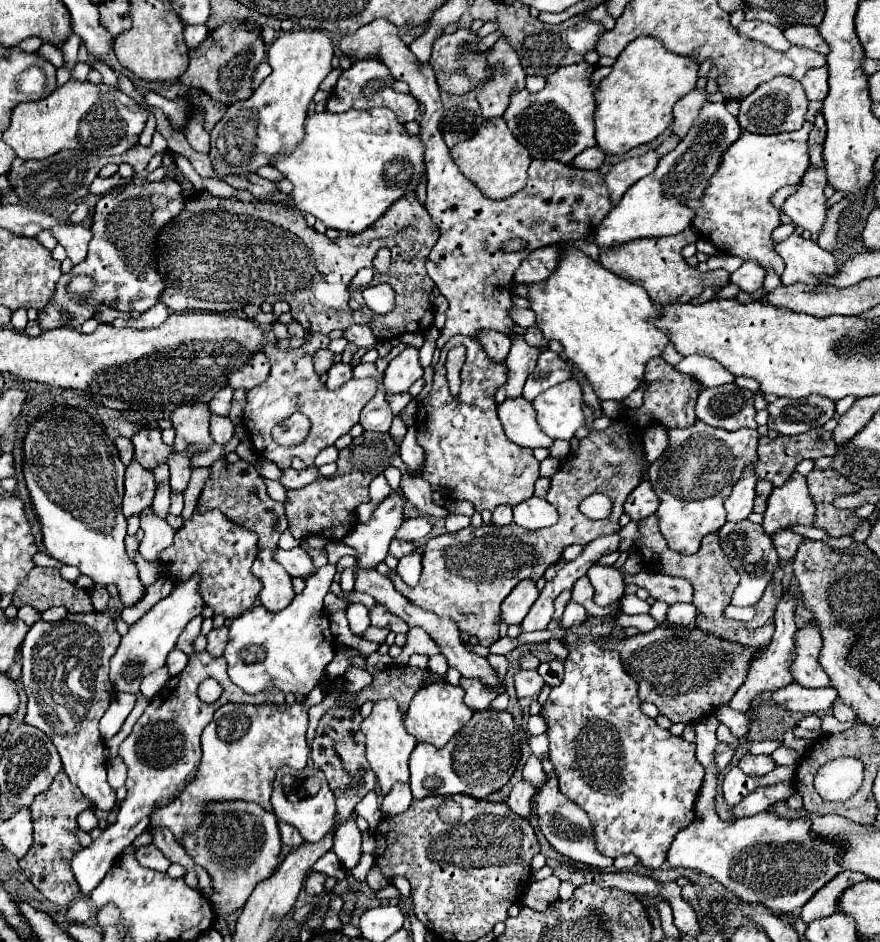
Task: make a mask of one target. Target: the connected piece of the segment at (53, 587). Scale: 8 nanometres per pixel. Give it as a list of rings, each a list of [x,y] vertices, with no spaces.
[[[33,567],[29,575],[21,581],[15,591],[13,605],[35,607],[39,613],[65,605],[69,613],[93,613],[93,605],[87,589],[77,589],[73,583],[65,581],[57,569]]]

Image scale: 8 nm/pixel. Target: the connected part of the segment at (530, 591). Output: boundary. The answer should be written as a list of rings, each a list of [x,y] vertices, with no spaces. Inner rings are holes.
[[[521,581],[501,603],[501,617],[505,625],[519,625],[529,613],[533,601],[537,601],[539,591],[533,581]]]

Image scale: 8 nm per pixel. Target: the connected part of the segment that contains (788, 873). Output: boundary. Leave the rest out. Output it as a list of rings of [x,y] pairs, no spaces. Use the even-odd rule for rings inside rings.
[[[707,715],[693,725],[697,761],[705,767],[703,789],[697,797],[697,813],[703,815],[703,821],[691,823],[675,835],[675,841],[667,852],[667,862],[671,867],[697,869],[715,877],[745,903],[767,905],[767,909],[779,915],[797,913],[825,883],[841,873],[837,863],[841,849],[831,845],[831,841],[819,841],[819,837],[811,833],[811,821],[807,819],[783,819],[771,811],[763,811],[751,817],[721,821],[715,815],[717,775],[713,749],[717,745],[717,725],[719,721],[715,715]]]

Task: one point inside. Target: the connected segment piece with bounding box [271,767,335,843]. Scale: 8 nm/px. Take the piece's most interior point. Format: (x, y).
(313, 816)

